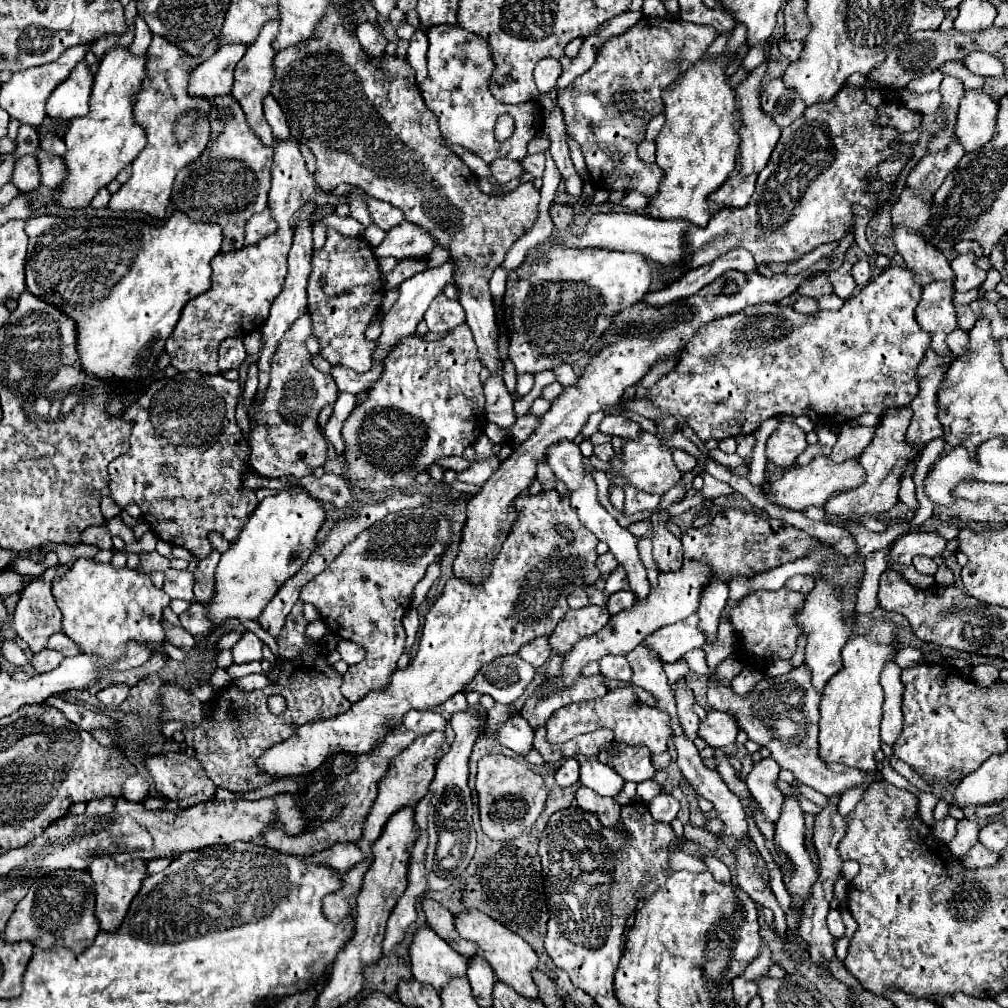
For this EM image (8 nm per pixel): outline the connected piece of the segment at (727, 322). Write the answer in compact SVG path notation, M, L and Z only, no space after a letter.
M888 266L880 276L872 278L868 282L868 286L864 286L862 292L848 298L844 302L844 306L836 312L798 314L790 306L778 306L778 304L758 304L754 308L746 308L746 312L740 312L738 316L714 320L714 322L706 324L702 330L698 330L690 348L686 348L686 352L682 352L678 366L672 372L668 372L666 376L662 376L650 388L650 394L654 396L658 408L666 408L666 412L674 412L674 416L678 416L678 428L682 424L688 424L702 442L706 442L710 438L722 440L722 438L730 438L730 436L738 436L738 434L754 434L762 426L762 422L766 422L772 416L780 416L780 414L790 414L790 416L806 414L814 424L826 424L830 428L842 426L844 422L850 422L866 412L882 416L886 404L910 404L914 400L914 396L918 394L916 368L918 368L926 348L930 346L930 332L924 332L914 318L914 308L918 306L920 296L922 296L922 284L916 282L916 278L912 276L912 272L908 268Z

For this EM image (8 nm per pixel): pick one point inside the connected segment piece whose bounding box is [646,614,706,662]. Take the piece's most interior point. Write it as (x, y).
(671, 642)

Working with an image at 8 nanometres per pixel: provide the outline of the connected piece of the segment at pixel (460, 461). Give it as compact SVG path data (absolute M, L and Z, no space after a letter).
M460 456L460 458L446 458L446 460L440 460L438 464L440 464L440 466L444 466L444 468L450 468L450 470L462 472L462 470L470 468L472 460L468 460L468 458L464 458L464 456Z

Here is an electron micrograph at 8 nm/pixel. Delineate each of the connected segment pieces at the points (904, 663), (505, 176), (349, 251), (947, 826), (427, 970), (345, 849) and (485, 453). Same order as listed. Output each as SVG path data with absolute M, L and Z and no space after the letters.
M907 647L901 649L895 658L895 663L902 668L913 666L923 659L924 653L921 649Z
M498 158L490 164L490 172L494 176L496 182L500 184L506 184L510 182L512 178L520 178L520 174L524 172L520 162L514 162L514 160L504 160L504 158Z
M326 228L326 244L322 250L314 250L314 260L312 260L312 274L308 280L308 312L312 314L314 322L314 336L320 340L320 356L328 360L332 366L346 366L354 372L366 372L372 368L372 354L376 352L378 342L376 340L366 340L364 332L370 326L372 318L378 316L382 298L386 294L386 288L380 282L380 268L378 268L378 258L374 256L370 244L364 238L350 238L340 234L334 228Z
M946 816L942 822L936 822L934 826L932 826L932 832L934 832L934 836L942 842L942 844L948 844L954 836L956 836L956 820L952 818L952 816Z
M422 928L410 946L414 980L442 990L452 978L466 978L468 960L450 948L434 930Z
M338 842L332 848L328 848L326 852L318 852L312 856L312 862L318 864L330 864L336 872L348 872L350 868L354 868L358 862L362 862L366 856L364 852L358 848L358 844L354 842Z
M482 434L482 436L476 440L476 456L474 456L474 460L476 460L476 458L490 458L490 456L496 456L496 454L494 454L492 448L490 448L490 438L488 438L486 434Z

